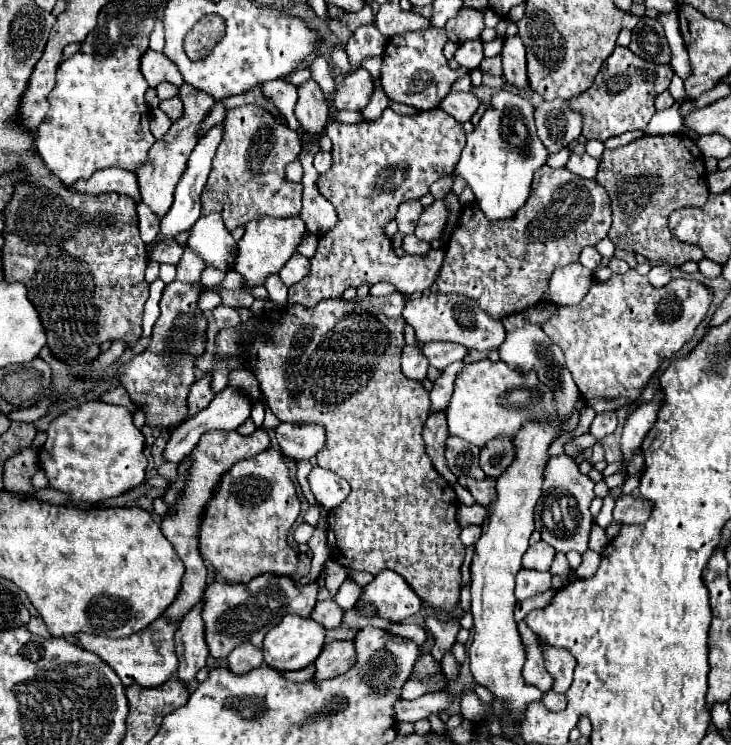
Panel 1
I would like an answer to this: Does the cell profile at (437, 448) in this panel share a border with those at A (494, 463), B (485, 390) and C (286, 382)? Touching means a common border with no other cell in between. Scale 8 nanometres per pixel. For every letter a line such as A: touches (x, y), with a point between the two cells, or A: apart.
A: apart
B: touches (446, 423)
C: touches (429, 457)

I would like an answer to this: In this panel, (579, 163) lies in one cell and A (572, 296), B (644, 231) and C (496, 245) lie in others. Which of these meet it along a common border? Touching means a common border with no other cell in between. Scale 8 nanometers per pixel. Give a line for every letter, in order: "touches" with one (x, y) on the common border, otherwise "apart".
A: apart
B: touches (597, 169)
C: touches (578, 175)

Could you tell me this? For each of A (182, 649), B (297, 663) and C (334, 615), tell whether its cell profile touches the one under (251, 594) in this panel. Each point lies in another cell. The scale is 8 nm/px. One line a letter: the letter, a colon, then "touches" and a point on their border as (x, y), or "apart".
A: touches (204, 628)
B: touches (270, 629)
C: touches (313, 608)

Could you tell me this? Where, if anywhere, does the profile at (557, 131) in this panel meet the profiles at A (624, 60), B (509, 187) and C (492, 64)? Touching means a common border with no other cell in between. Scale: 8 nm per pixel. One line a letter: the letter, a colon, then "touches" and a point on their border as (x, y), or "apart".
A: touches (579, 114)
B: touches (537, 133)
C: apart

